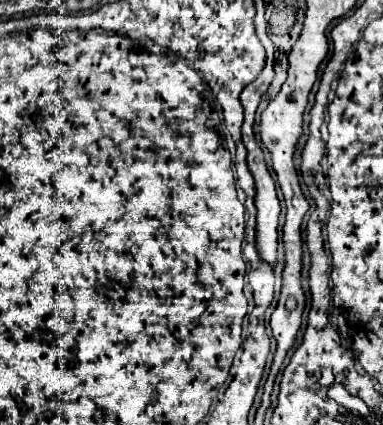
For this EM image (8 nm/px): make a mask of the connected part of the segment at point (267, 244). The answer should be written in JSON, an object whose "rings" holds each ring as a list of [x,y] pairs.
{"rings":[[[242,134],[244,146],[248,150],[248,168],[256,182],[256,248],[260,258],[274,268],[276,266],[276,246],[278,246],[278,216],[280,202],[276,196],[274,180],[266,168],[262,148],[258,146],[254,134]]]}

